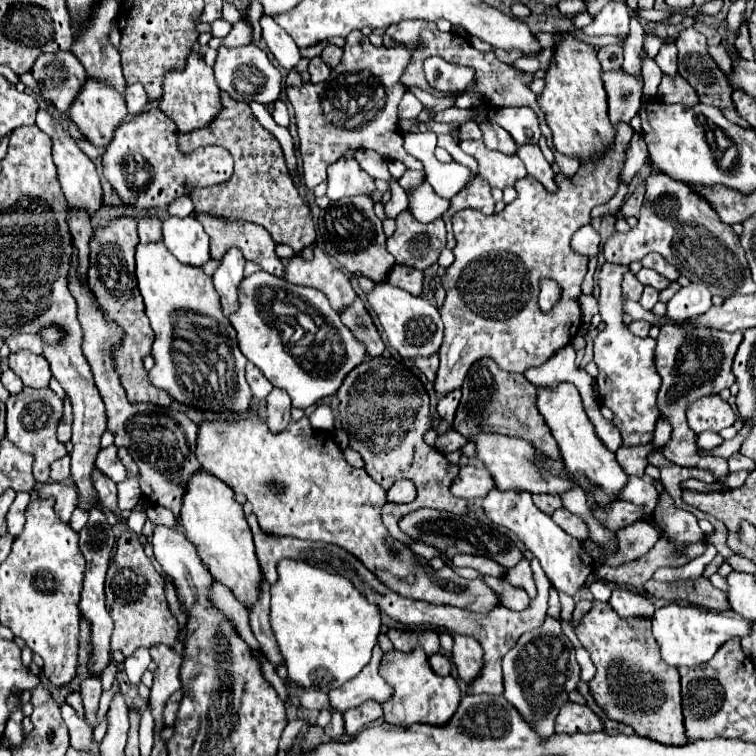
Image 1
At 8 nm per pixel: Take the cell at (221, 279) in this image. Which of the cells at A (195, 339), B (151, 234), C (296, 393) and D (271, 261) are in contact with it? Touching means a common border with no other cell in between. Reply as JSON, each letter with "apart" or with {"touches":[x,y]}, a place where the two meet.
{"A":{"touches":[218,295]},"B":"apart","C":{"touches":[238,297]},"D":{"touches":[236,249]}}

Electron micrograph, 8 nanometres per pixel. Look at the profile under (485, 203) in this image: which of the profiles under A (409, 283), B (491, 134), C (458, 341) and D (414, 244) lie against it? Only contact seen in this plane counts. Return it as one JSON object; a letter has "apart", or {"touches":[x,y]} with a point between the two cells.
{"A":"apart","B":"apart","C":{"touches":[462,210]},"D":{"touches":[446,230]}}

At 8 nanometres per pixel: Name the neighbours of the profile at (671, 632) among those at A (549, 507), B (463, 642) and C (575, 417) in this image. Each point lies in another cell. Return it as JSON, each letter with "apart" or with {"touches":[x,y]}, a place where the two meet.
{"A":"apart","B":"apart","C":"apart"}

